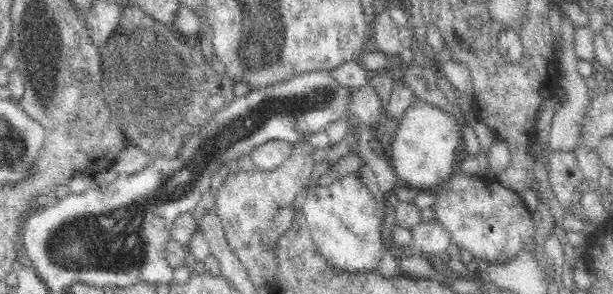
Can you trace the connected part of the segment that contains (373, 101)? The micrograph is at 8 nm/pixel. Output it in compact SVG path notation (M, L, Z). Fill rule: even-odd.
M370 84L351 91L349 117L354 116L360 125L375 128L383 119L378 95Z

